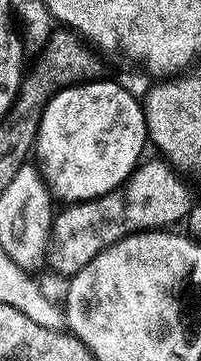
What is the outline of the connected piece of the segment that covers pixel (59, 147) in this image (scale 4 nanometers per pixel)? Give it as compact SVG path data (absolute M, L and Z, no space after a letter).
M88 81L64 87L47 102L47 108L43 110L39 122L39 138L34 146L37 155L39 151L37 163L52 196L56 200L63 199L64 204L96 199L122 187L144 158L143 146L148 146L149 143L142 102L138 98L135 100L121 84L103 82Z

